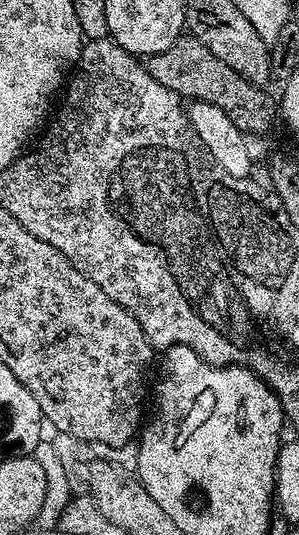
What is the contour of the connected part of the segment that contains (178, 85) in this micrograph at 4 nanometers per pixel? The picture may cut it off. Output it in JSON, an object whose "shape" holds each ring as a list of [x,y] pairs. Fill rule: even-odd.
{"shape":[[[182,35],[181,39],[171,45],[163,54],[146,56],[143,60],[145,72],[151,74],[159,82],[159,86],[167,86],[175,95],[192,102],[202,100],[211,102],[211,106],[219,106],[239,130],[250,137],[261,136],[264,132],[269,132],[273,128],[273,123],[279,120],[279,104],[265,93],[264,87],[247,82],[243,74],[235,74],[227,62],[215,58],[203,42],[199,42],[193,36]],[[253,135],[253,136],[252,136]]]}

